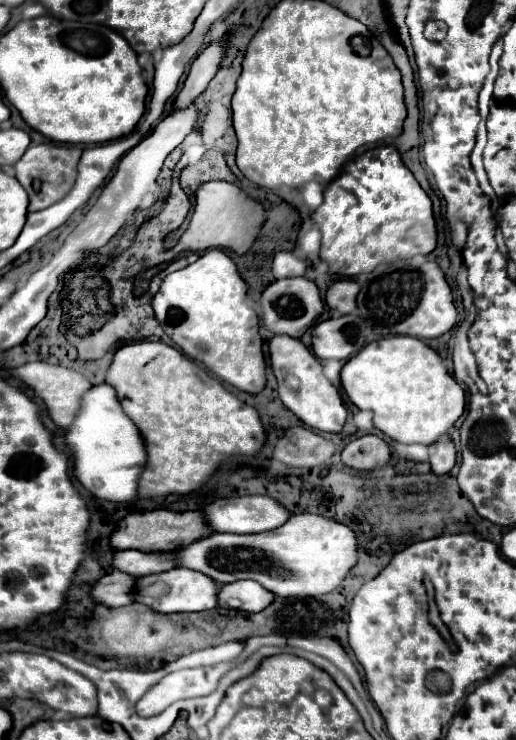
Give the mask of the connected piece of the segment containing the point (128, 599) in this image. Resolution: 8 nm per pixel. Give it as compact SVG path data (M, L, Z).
M114 571L110 575L104 575L92 589L92 597L96 603L108 605L108 607L122 607L132 605L132 593L136 591L136 579L128 573Z

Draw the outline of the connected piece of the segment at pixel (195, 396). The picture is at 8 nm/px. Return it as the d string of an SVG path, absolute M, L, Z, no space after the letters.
M138 341L118 349L108 369L106 383L116 389L124 411L128 411L128 415L136 421L146 441L148 465L140 477L140 497L190 495L218 471L224 459L234 455L256 455L266 443L266 429L258 411L242 403L218 379L208 375L200 363L188 359L170 345L158 341Z

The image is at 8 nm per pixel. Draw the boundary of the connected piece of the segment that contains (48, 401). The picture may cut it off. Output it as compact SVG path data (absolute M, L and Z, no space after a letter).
M36 361L36 363L26 363L18 369L14 369L14 375L24 381L28 387L34 389L34 393L44 401L44 405L48 407L48 413L52 417L52 421L58 427L68 429L80 409L80 401L84 391L88 391L92 387L92 383L78 371L68 369L68 367L60 367L60 365L52 365L52 363L44 363L44 361Z

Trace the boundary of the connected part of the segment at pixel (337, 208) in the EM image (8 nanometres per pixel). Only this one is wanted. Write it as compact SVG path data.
M376 145L354 157L344 167L344 173L330 181L324 189L324 203L312 213L312 221L322 231L320 257L328 261L330 273L342 277L370 273L380 263L390 263L394 259L428 255L436 247L436 221L432 215L432 201L408 171L408 167L402 163L400 153L392 145Z

